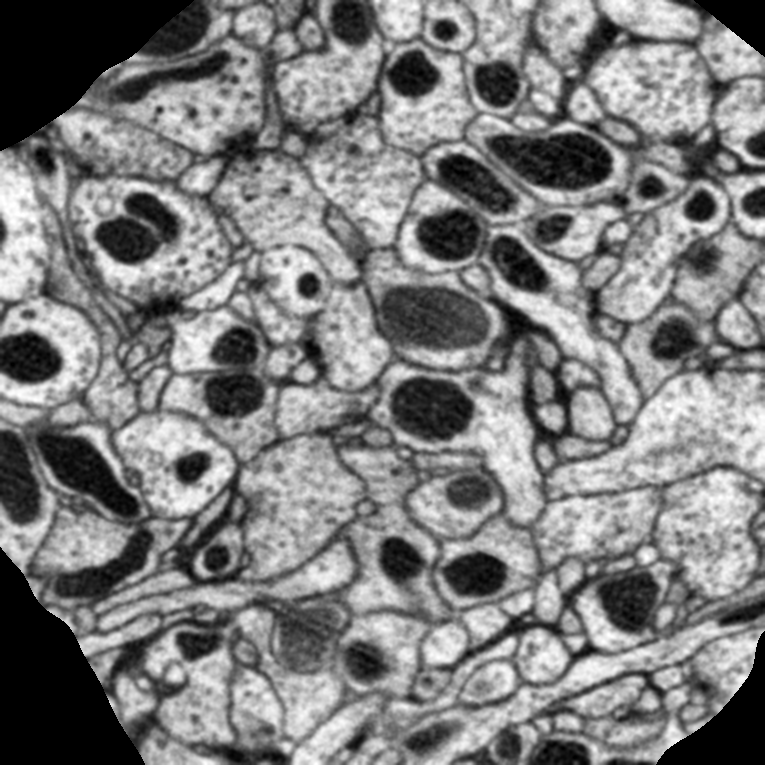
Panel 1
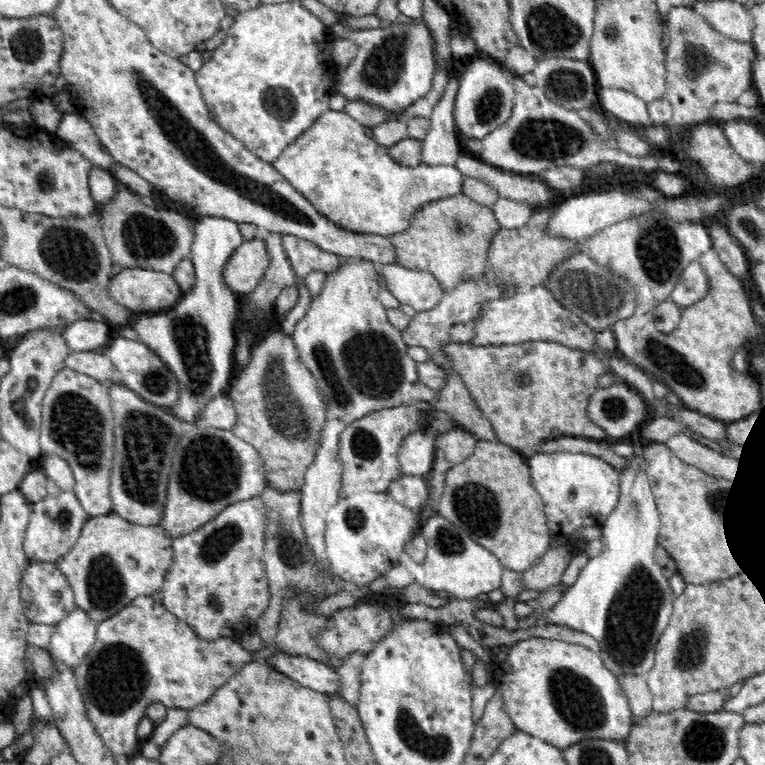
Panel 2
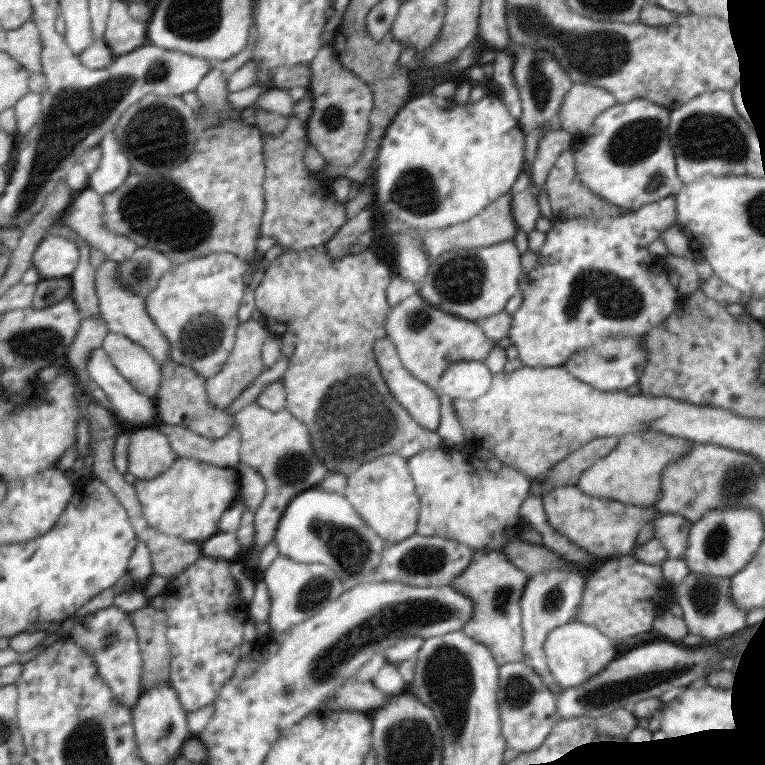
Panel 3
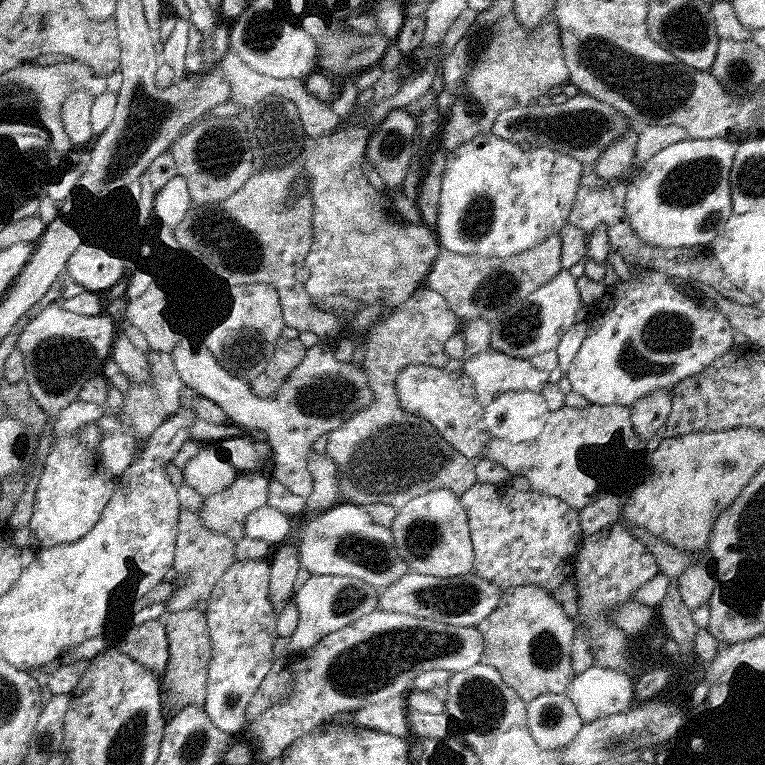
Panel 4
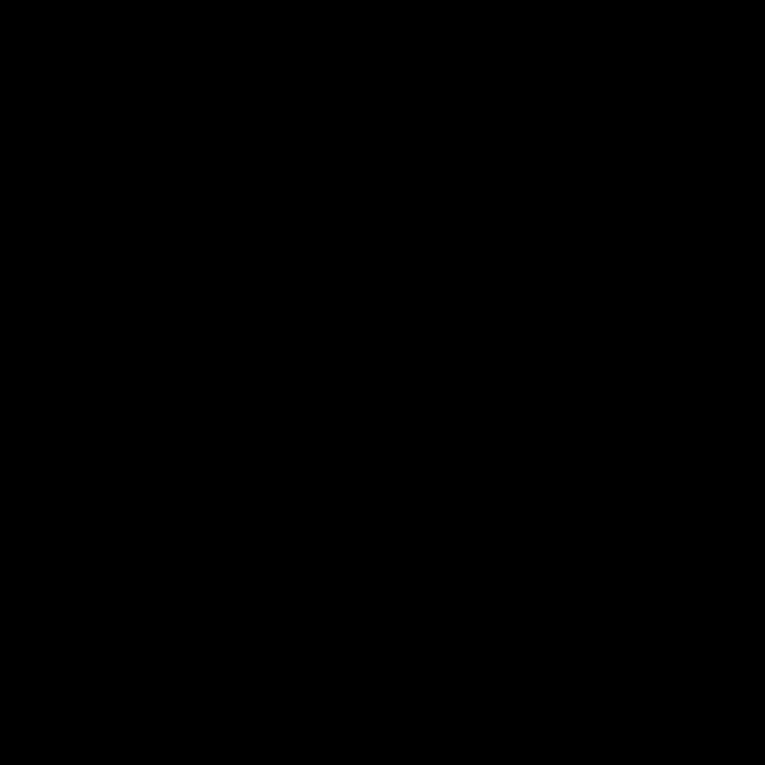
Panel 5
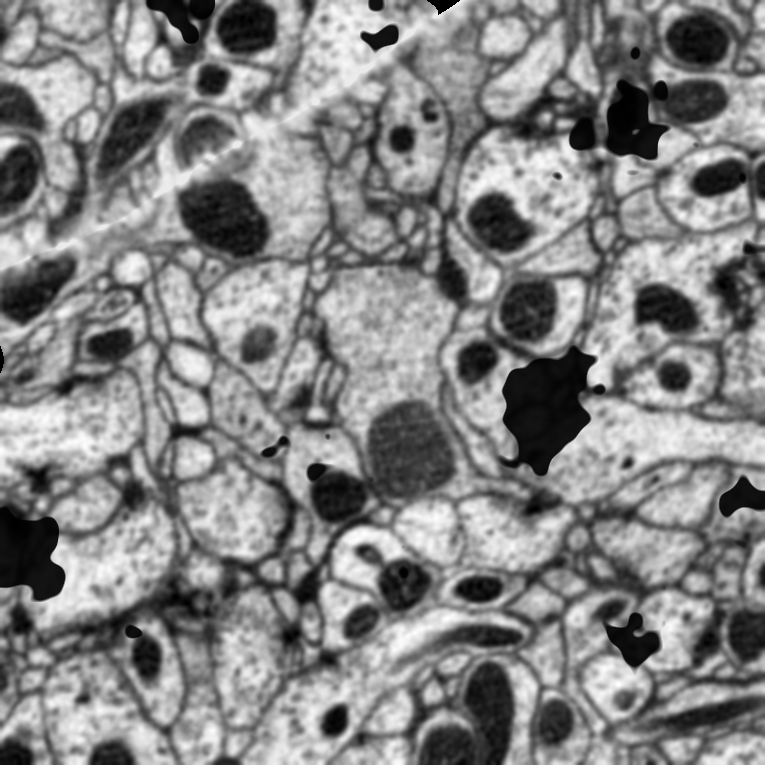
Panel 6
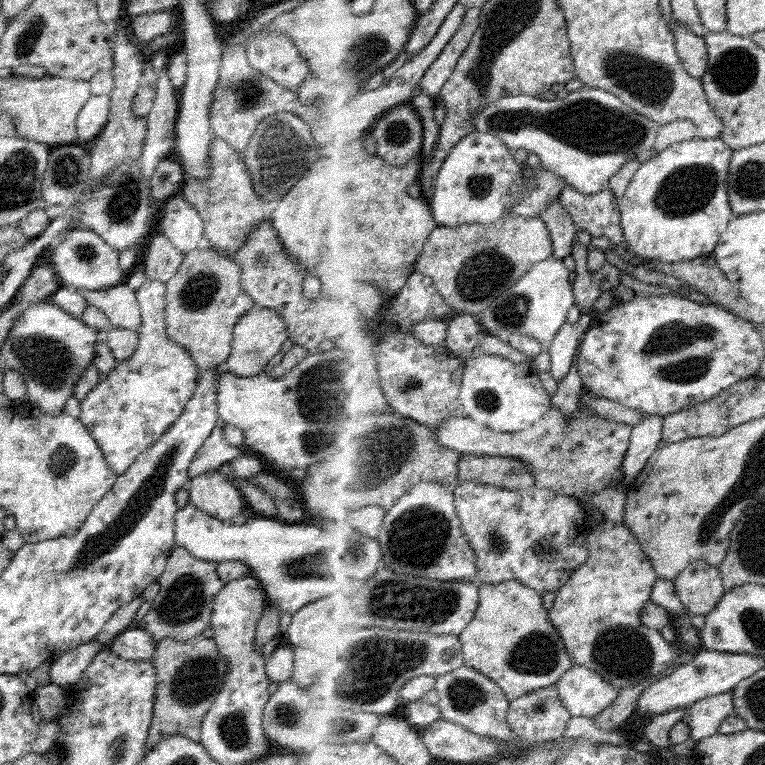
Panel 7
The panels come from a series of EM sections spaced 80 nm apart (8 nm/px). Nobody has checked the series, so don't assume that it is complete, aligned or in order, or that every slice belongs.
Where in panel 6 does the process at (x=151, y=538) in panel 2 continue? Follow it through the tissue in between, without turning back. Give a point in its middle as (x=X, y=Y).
(x=542, y=607)

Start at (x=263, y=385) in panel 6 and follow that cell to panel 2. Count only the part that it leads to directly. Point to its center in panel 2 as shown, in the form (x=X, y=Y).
(x=419, y=290)

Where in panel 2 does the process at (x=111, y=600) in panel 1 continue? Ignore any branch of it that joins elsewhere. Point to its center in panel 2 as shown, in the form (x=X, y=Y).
(x=704, y=458)

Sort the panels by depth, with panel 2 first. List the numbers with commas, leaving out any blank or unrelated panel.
2, 7, 1, 4, 3, 6

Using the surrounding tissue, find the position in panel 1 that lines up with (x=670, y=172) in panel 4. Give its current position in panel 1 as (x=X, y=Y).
(x=32, y=378)

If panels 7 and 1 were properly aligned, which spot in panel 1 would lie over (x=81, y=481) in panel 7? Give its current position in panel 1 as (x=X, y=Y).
(x=689, y=506)

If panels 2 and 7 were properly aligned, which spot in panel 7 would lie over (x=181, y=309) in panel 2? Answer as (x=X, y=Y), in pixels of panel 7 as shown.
(x=258, y=574)

